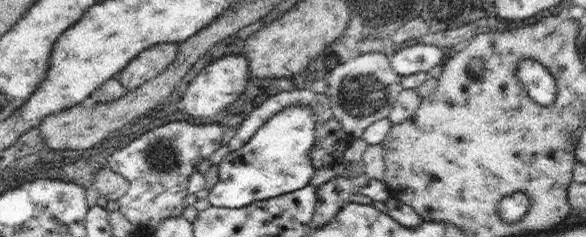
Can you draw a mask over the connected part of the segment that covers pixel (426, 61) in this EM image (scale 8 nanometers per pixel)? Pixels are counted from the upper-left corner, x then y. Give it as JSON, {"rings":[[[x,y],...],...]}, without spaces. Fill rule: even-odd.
{"rings":[[[411,46],[403,48],[390,58],[390,65],[401,77],[416,72],[437,72],[443,62],[443,49],[433,46]]]}

